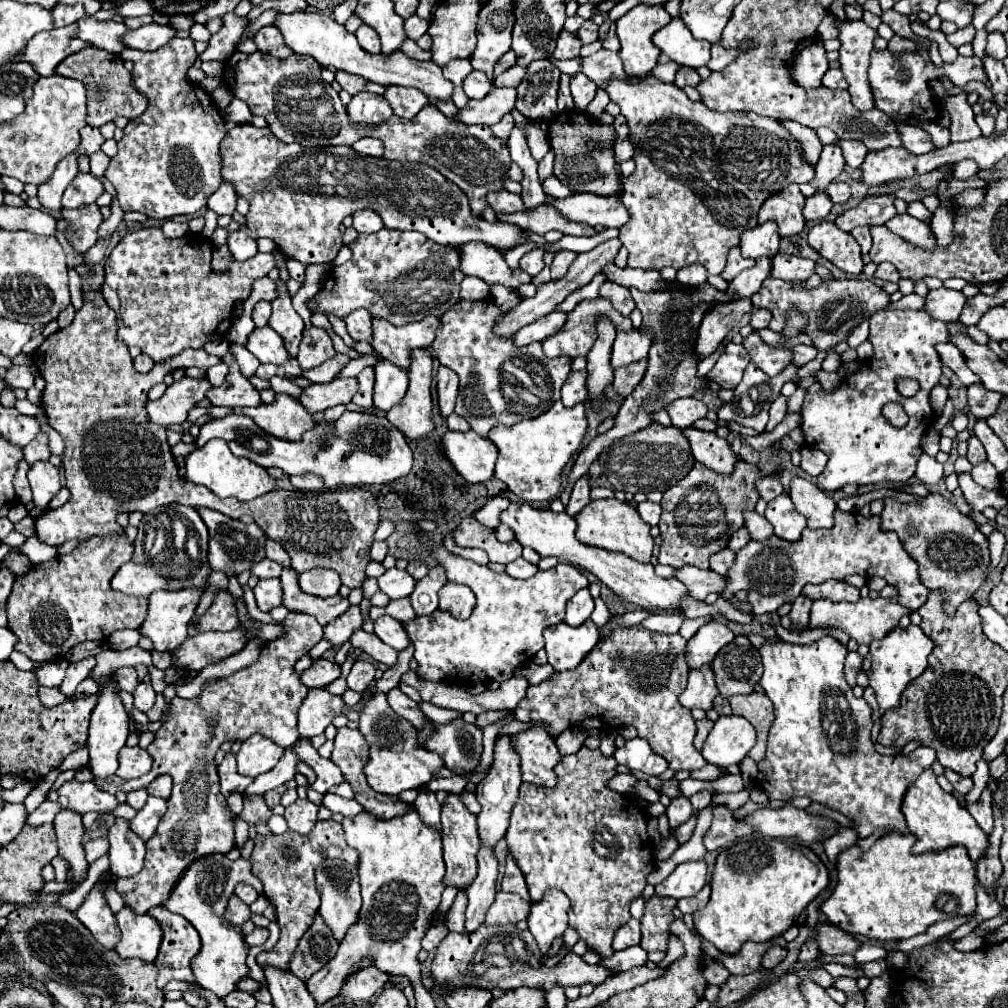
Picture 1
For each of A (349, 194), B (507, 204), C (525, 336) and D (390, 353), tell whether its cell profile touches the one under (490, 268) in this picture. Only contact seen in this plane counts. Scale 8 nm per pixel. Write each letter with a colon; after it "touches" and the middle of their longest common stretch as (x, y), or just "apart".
A: touches (481, 242)
B: apart
C: apart
D: apart

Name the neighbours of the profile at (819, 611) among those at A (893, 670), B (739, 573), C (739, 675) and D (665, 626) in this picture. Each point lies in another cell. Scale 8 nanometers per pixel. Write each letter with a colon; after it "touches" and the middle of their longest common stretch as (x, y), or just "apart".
A: touches (883, 636)
B: touches (903, 604)
C: apart
D: apart

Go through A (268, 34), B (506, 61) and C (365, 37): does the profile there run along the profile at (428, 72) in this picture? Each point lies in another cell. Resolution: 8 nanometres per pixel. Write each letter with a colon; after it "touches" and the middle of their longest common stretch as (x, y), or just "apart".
A: touches (283, 39)
B: apart
C: touches (362, 47)

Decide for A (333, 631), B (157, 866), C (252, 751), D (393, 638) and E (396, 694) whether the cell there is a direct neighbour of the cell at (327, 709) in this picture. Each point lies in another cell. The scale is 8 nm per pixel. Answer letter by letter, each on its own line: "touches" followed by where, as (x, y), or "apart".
A: apart
B: touches (297, 713)
C: apart
D: apart
E: apart

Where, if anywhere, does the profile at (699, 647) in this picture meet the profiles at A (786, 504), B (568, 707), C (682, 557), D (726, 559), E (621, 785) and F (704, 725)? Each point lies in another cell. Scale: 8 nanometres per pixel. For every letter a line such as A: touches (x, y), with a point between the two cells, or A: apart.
A: apart
B: touches (684, 656)
C: apart
D: apart
E: apart
F: apart

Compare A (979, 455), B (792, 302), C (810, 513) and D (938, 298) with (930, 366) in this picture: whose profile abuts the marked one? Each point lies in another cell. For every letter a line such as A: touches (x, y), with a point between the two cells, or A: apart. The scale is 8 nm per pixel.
A: apart
B: touches (876, 311)
C: touches (821, 488)
D: touches (934, 318)

